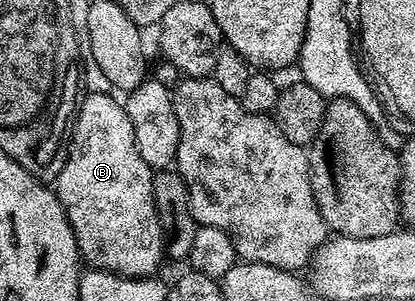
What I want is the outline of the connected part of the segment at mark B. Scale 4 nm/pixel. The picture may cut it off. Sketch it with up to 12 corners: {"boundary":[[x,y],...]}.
{"boundary":[[79,102],[54,192],[93,269],[165,260],[128,110]]}

